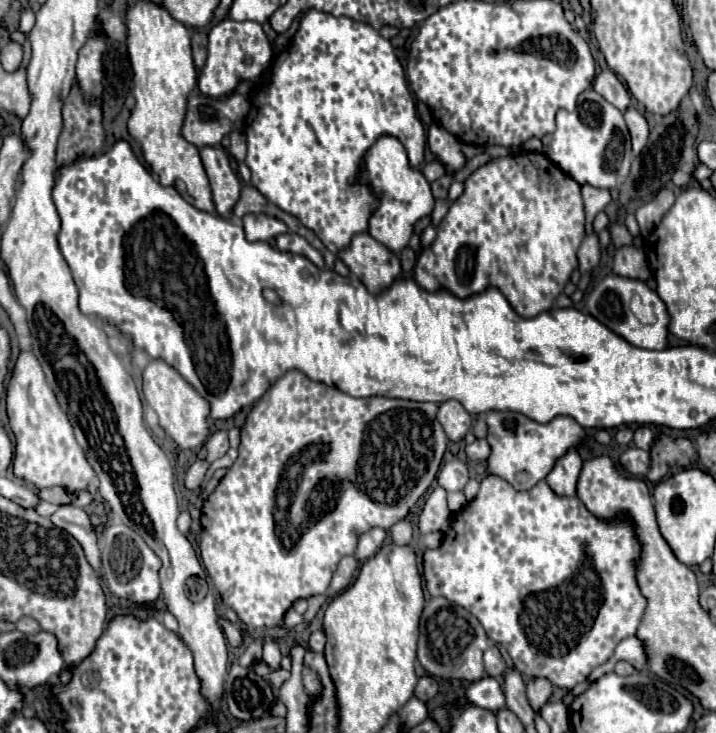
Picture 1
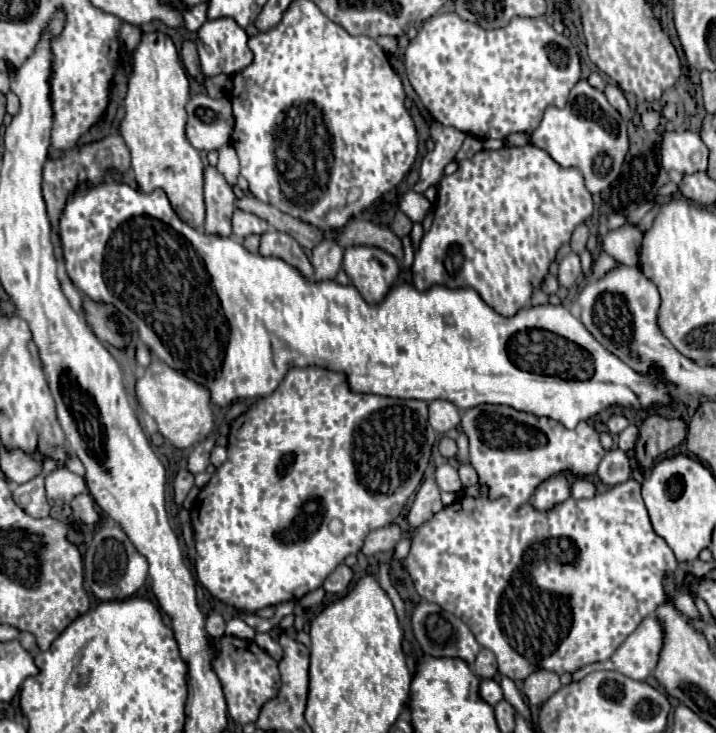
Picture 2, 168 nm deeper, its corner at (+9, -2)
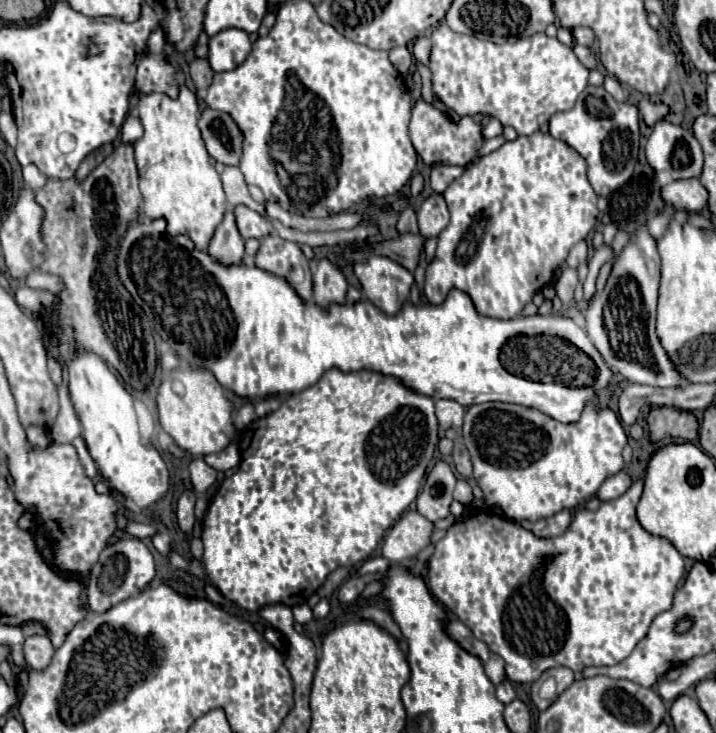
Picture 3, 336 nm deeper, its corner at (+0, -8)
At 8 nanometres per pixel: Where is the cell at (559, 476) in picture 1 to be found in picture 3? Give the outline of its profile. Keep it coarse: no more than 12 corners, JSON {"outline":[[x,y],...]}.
{"outline":[[561,510],[523,528],[535,536],[559,536],[571,524],[571,512]]}

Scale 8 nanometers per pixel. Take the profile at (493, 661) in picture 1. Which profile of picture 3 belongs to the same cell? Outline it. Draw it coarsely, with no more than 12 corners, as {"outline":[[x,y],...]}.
{"outline":[[491,654],[485,674],[495,686],[505,680],[503,658]]}

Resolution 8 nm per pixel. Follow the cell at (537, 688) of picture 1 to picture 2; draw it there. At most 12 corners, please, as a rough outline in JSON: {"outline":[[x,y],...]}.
{"outline":[[536,670],[524,680],[530,704],[544,704],[558,688],[554,672]]}

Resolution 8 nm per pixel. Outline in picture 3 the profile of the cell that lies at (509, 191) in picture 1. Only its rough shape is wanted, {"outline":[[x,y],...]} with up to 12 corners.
{"outline":[[533,132],[443,192],[425,274],[517,318],[597,222],[585,160]]}

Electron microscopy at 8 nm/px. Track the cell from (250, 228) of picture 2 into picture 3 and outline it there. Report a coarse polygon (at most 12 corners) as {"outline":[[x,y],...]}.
{"outline":[[239,204],[233,208],[239,234],[261,240],[273,232],[269,218]]}

